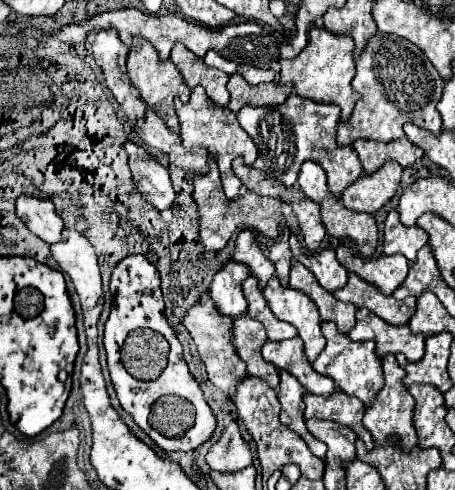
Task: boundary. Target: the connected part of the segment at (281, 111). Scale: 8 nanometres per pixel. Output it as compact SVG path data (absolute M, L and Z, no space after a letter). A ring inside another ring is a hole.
M290 94L280 106L244 106L238 112L238 120L258 146L258 158L252 166L264 170L268 178L284 182L288 188L294 186L304 160L314 160L326 170L328 188L336 196L362 174L362 164L354 148L338 146L336 142L336 124L340 120L340 106L336 104L320 104Z

